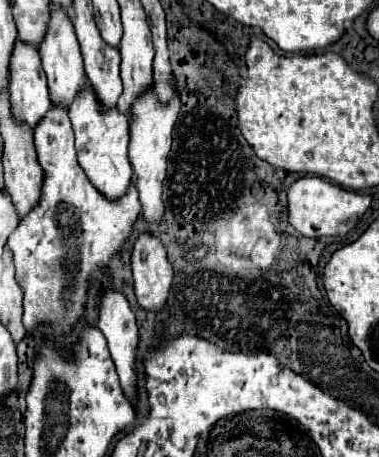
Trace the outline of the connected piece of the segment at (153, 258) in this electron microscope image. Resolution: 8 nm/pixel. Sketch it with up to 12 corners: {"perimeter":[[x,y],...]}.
{"perimeter":[[138,236],[132,272],[140,308],[162,312],[174,270],[158,238]]}

